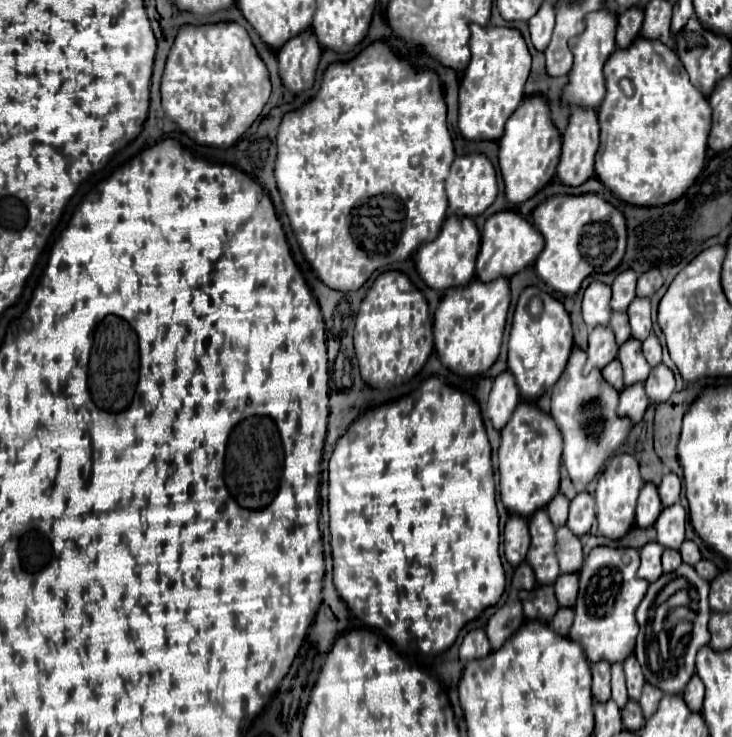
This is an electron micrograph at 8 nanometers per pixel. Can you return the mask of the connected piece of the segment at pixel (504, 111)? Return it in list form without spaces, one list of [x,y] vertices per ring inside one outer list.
[[[470,25],[470,63],[460,79],[460,133],[466,139],[500,139],[506,119],[524,99],[524,83],[530,73],[530,53],[524,37],[514,27]]]

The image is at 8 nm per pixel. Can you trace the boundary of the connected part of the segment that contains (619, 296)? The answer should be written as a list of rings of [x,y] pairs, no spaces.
[[[626,269],[622,273],[616,275],[614,283],[612,283],[612,309],[614,311],[626,311],[630,301],[636,297],[636,273],[632,269]]]

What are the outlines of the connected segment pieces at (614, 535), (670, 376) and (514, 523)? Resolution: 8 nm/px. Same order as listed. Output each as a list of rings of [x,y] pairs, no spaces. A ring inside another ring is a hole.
[[[620,453],[620,455],[614,455],[610,459],[604,473],[600,475],[600,481],[598,481],[596,493],[594,493],[596,495],[596,517],[598,517],[600,535],[610,537],[610,539],[620,539],[632,529],[636,499],[638,499],[638,491],[642,485],[644,485],[644,481],[642,481],[640,471],[638,471],[638,461],[632,455]]]
[[[660,363],[660,365],[656,365],[652,369],[652,373],[648,375],[648,379],[644,381],[644,387],[646,387],[648,399],[652,403],[662,403],[674,391],[674,373],[670,371],[670,367],[666,367],[664,363]]]
[[[510,515],[504,527],[504,555],[508,563],[516,567],[520,561],[524,561],[528,547],[530,547],[528,519],[520,515]]]

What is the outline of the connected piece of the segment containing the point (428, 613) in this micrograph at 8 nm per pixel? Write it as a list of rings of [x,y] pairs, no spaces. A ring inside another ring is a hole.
[[[436,375],[422,381],[416,393],[400,397],[392,403],[378,405],[368,409],[356,421],[350,423],[346,433],[336,441],[336,447],[329,459],[328,509],[329,529],[332,535],[332,559],[334,559],[334,585],[352,613],[364,621],[364,625],[382,631],[394,643],[406,643],[408,633],[414,637],[418,649],[424,653],[442,653],[458,637],[458,631],[470,621],[476,619],[488,605],[494,605],[504,593],[506,577],[500,561],[499,515],[496,511],[494,495],[494,472],[490,463],[490,443],[482,423],[480,405],[474,397],[464,391],[442,383]]]

